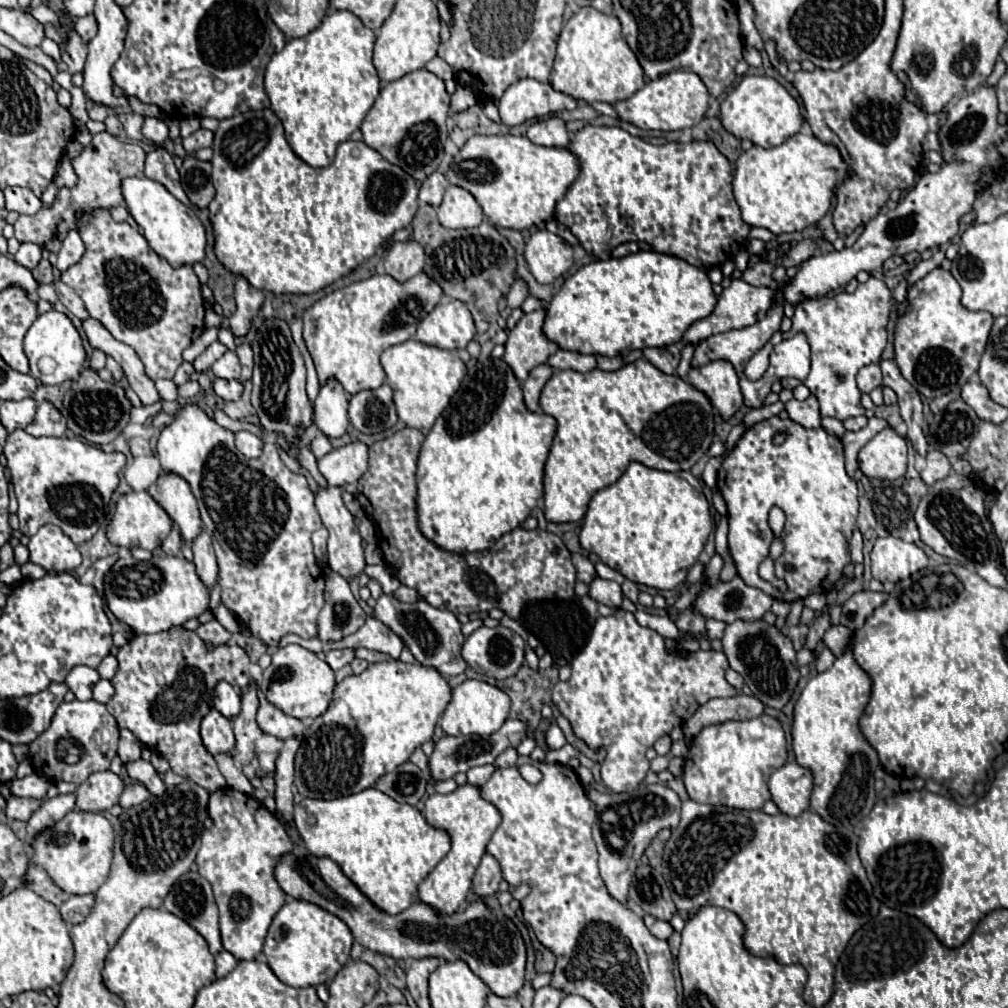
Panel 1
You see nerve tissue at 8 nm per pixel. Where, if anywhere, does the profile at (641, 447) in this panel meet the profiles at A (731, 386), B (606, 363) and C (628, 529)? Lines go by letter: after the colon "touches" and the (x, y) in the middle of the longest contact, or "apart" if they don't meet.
A: touches (704, 393)
B: touches (609, 370)
C: touches (623, 473)

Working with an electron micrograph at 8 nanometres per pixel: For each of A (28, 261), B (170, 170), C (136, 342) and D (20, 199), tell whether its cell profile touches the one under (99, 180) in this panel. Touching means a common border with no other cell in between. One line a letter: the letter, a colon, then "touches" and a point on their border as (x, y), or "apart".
A: touches (33, 242)
B: touches (144, 165)
C: touches (88, 211)
D: touches (30, 214)

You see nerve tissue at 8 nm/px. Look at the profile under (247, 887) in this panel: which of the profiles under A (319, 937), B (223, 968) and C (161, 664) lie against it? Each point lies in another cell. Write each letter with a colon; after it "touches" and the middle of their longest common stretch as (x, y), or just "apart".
A: touches (269, 926)
B: touches (231, 954)
C: touches (218, 790)

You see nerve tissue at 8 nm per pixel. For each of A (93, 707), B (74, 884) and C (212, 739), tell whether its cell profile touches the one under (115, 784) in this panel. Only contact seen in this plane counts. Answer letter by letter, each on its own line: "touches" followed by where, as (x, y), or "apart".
A: touches (90, 774)
B: touches (91, 811)
C: apart

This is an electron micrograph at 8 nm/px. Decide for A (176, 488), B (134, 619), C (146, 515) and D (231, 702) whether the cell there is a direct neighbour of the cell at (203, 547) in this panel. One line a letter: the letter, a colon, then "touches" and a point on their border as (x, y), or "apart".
A: touches (197, 535)
B: touches (199, 577)
C: apart
D: apart

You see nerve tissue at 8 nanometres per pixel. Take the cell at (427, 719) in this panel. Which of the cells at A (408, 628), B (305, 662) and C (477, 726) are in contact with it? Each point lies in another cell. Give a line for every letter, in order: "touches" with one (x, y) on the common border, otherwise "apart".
A: touches (434, 668)
B: touches (327, 707)
C: touches (447, 704)

